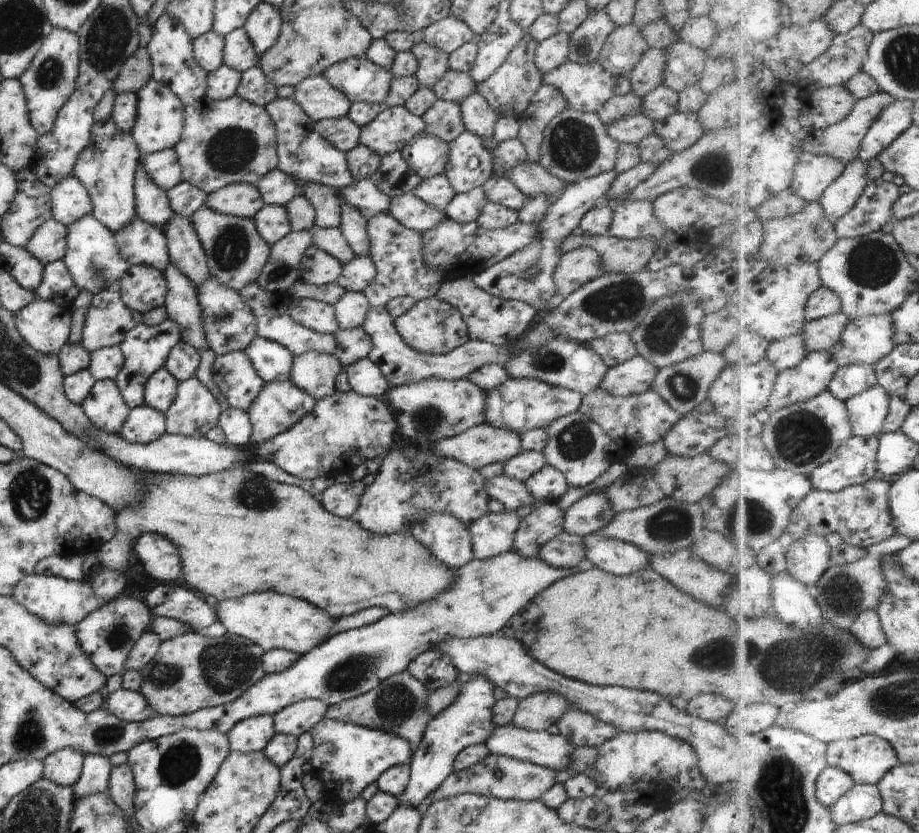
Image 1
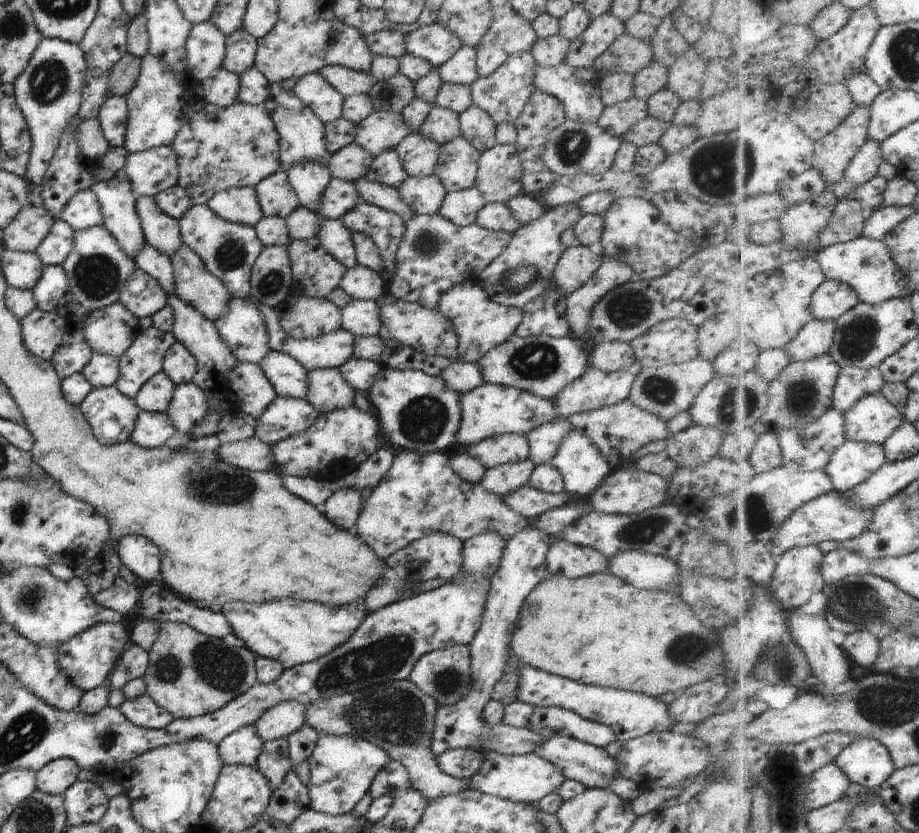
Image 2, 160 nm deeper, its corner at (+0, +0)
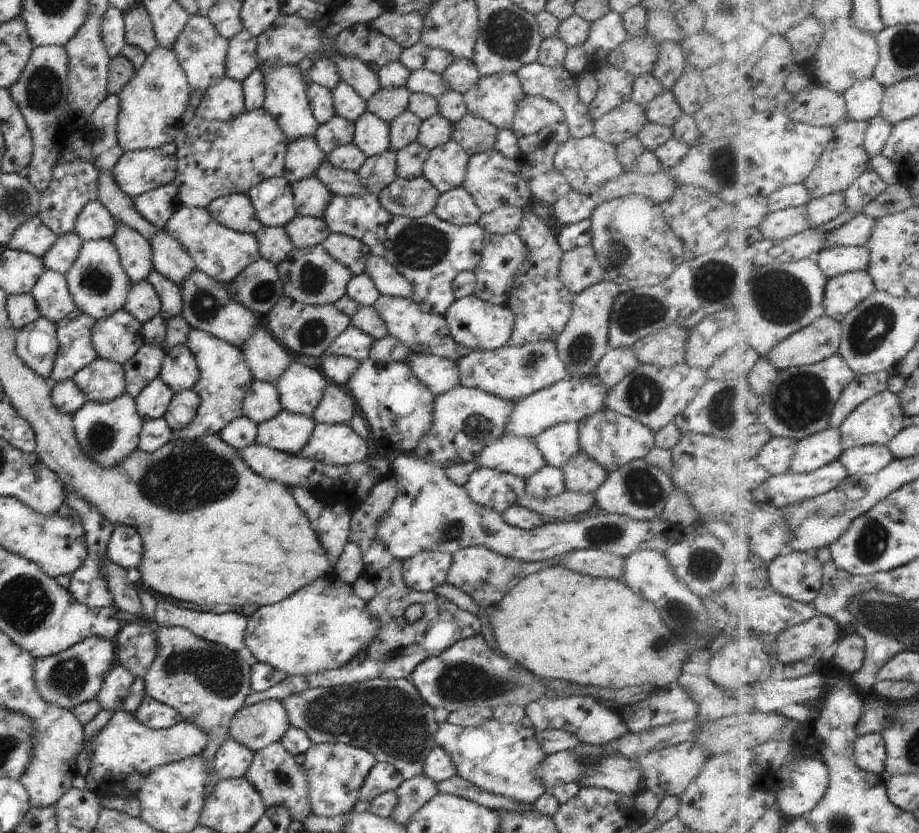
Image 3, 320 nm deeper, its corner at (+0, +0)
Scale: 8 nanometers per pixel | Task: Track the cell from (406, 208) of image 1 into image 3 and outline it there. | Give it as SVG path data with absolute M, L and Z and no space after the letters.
M324 160L324 164L320 164L316 168L316 179L326 184L333 194L340 196L368 196L370 190L366 190L366 186L362 186L362 180L358 178L357 173L352 173L334 168Z

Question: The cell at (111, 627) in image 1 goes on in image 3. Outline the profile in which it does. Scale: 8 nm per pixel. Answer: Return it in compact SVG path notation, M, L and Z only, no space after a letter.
M90 636L83 642L55 656L36 659L34 662L34 684L48 704L72 710L74 706L92 700L102 689L106 674L117 664L116 644L108 638Z

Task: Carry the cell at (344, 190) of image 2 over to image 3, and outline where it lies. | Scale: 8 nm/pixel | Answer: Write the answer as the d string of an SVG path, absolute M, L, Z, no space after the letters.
M304 178L290 184L294 192L296 213L302 216L323 218L330 198L334 196L332 190L316 178Z

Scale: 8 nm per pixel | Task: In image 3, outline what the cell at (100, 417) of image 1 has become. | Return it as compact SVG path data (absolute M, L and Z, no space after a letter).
M127 393L110 402L87 401L73 416L78 444L88 458L98 462L98 466L114 466L137 450L143 421L138 415L136 400Z

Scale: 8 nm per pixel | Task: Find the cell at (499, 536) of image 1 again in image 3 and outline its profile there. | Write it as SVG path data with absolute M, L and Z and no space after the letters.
M472 546L462 548L458 553L453 555L452 568L448 572L446 584L460 588L473 599L473 602L482 609L488 610L498 605L498 602L510 592L511 588L517 582L533 573L538 573L542 566L554 566L558 564L558 558L548 561L524 563L517 559L503 556L486 548L486 546Z

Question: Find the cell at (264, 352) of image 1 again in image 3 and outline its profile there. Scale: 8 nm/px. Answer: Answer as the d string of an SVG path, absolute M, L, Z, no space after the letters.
M290 362L290 366L286 366L282 372L284 374L280 374L276 380L275 388L283 410L311 416L329 381L319 368L310 368L297 362Z

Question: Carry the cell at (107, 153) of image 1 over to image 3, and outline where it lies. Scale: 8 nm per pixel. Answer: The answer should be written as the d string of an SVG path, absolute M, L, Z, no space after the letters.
M116 220L116 232L111 242L130 281L134 283L146 280L150 270L154 269L149 241L142 234L138 234L138 230L132 230L132 226L126 226Z

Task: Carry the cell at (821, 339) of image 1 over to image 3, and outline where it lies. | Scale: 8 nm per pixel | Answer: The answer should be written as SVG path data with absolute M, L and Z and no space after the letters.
M829 315L800 330L768 354L779 371L814 365L839 355L842 343L842 323Z

